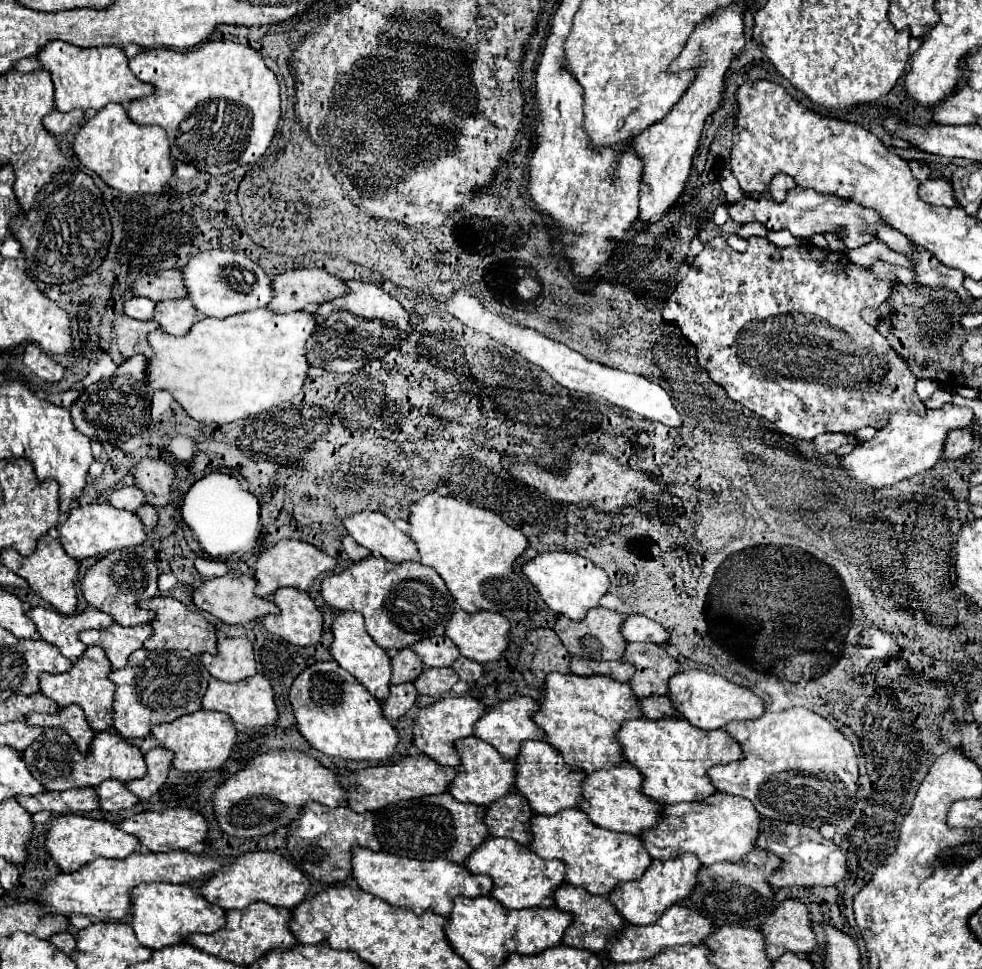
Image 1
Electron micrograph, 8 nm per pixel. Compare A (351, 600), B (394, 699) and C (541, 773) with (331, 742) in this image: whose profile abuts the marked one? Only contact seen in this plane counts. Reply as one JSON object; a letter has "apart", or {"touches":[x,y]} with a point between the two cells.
{"A":"apart","B":{"touches":[386,716]},"C":"apart"}

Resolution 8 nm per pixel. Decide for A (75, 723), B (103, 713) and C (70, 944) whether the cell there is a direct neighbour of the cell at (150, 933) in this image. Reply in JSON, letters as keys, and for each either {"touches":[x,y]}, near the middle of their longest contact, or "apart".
{"A":"apart","B":"apart","C":"apart"}

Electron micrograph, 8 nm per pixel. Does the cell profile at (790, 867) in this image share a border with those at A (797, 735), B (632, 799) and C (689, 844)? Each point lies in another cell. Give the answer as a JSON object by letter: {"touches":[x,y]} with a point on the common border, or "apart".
{"A":{"touches":[793,822]},"B":"apart","C":{"touches":[759,833]}}

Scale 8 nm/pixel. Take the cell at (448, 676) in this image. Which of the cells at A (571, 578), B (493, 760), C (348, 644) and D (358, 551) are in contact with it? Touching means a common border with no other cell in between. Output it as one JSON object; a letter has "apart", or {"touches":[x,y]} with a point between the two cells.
{"A":"apart","B":"apart","C":"apart","D":"apart"}

